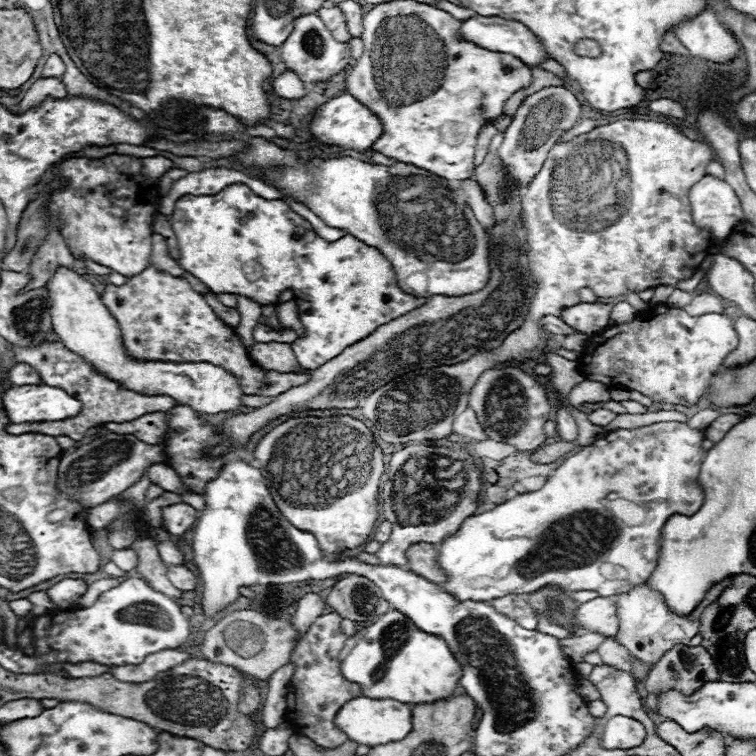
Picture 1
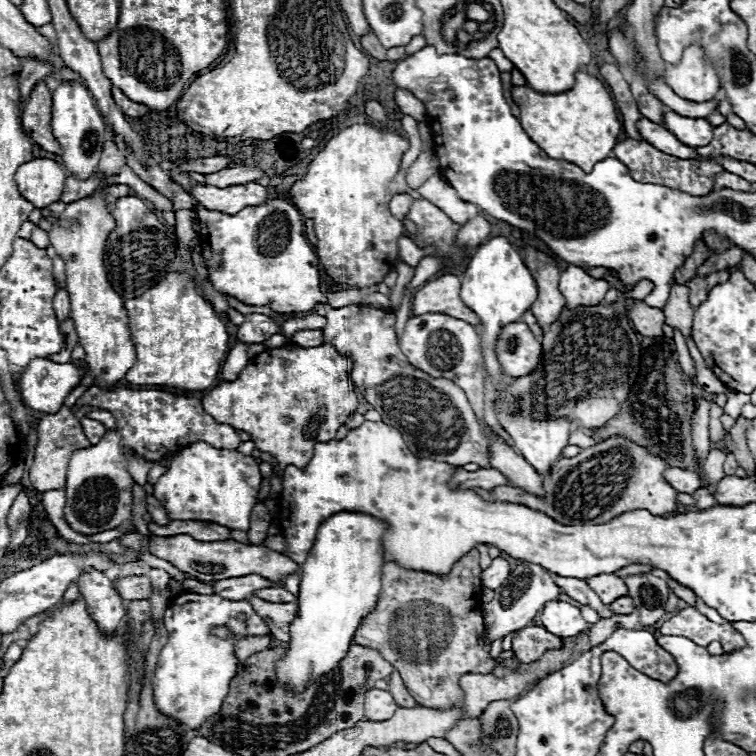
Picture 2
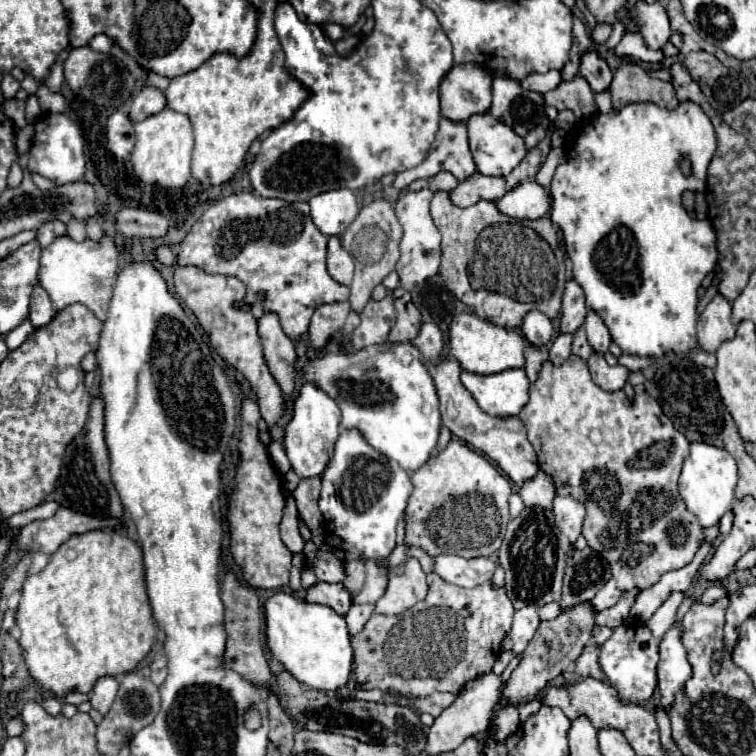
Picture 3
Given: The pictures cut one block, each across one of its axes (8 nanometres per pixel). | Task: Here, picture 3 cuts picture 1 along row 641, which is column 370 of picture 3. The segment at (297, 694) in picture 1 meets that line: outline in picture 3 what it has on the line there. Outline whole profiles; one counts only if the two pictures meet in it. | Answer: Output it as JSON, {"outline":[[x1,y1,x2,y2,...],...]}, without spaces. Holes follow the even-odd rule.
{"outline":[[386,296,384,302,370,300,362,312,360,326,354,330,352,336,354,348,360,350,372,344,384,344,394,322,396,322,396,310,390,296]]}

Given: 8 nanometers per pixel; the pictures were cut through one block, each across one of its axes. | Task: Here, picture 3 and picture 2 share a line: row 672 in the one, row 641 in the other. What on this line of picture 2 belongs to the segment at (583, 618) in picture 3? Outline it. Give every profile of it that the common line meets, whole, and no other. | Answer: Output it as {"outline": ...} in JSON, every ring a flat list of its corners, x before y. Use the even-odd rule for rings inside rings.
{"outline":[[526,626,522,630,516,632,516,636,512,638,512,650,516,654,516,658,524,664,536,662,546,650,552,648,562,648,564,640,546,632,542,626]]}

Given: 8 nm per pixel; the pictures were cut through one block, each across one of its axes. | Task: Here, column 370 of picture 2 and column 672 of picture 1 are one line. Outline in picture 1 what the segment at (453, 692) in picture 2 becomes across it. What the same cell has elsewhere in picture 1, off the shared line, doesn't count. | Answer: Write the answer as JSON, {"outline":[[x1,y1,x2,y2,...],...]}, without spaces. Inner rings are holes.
{"outline":[[724,578,724,580,716,582,706,592,706,596,698,604,698,608,692,614,688,614,688,616,678,616,678,614,670,612,664,596,660,592,652,590,646,582,640,584,640,586,634,586,630,592,620,594,618,600,616,600,616,612,618,612,618,620,620,620,620,628,618,628,616,640,622,646,626,646,628,652,632,656,636,656,638,660,642,660,646,664,656,664,670,648,674,648,678,644,686,646,690,642,690,638,698,634,698,630,700,630,700,616,702,616,704,608,710,606,722,594,722,590,732,584,730,580,732,578]]}

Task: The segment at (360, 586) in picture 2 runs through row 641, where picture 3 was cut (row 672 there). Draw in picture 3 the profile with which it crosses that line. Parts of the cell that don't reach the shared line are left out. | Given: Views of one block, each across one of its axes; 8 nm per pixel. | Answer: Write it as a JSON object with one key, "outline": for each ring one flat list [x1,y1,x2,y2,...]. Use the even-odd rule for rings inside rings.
{"outline":[[276,592,272,598,268,598,264,608,266,608,266,638,268,638,268,648,272,652,272,658,282,662,284,668,308,688,322,690,322,692,334,692,346,686,352,674,352,646,350,646,350,634,348,634,344,616,336,614,328,606,308,604,284,592]]}

